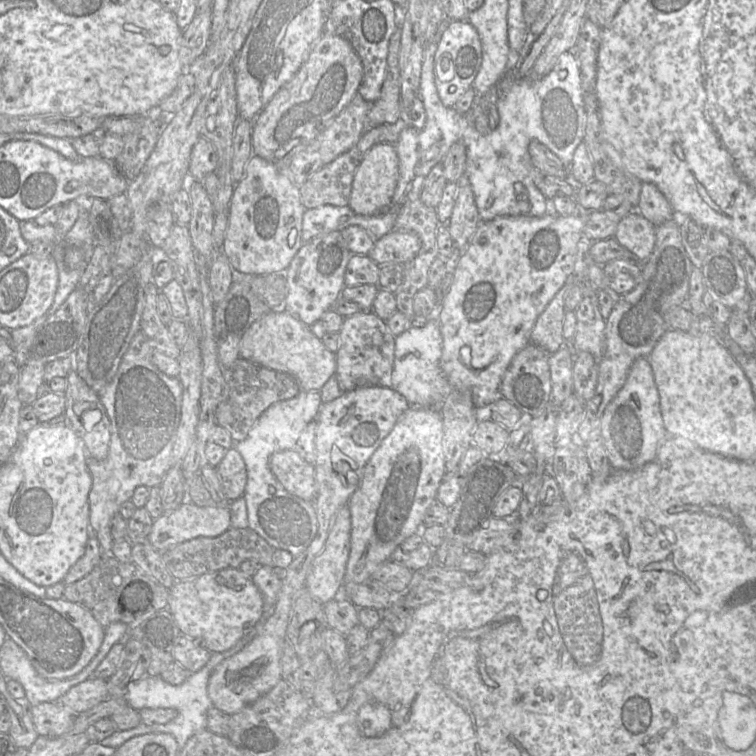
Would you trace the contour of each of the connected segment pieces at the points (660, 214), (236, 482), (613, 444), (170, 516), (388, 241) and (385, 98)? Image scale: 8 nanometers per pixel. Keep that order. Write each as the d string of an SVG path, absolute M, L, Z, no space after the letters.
M642 182L637 211L655 227L676 217L667 198L651 182Z
M235 448L227 450L221 462L215 467L225 497L229 501L244 494L247 472L245 463Z
M640 357L631 365L623 387L604 410L601 433L613 471L637 470L656 457L668 435L660 408L660 395L648 357Z
M186 499L177 509L164 512L154 520L148 539L158 552L165 552L178 544L197 537L217 537L229 529L230 524L229 507L199 507Z
M392 230L375 242L368 256L378 265L404 264L415 258L420 248L421 242L415 233Z
M397 26L389 42L386 78L382 91L367 116L368 129L380 124L393 124L400 118L400 39L401 27Z

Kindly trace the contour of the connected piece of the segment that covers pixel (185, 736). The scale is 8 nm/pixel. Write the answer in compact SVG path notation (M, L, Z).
M233 647L225 652L212 652L208 663L199 671L189 673L187 679L178 686L173 686L166 683L159 676L149 675L145 675L140 680L132 682L129 684L127 693L123 697L127 703L127 706L137 711L144 708L172 708L177 711L177 716L167 724L155 724L150 726L140 724L136 728L132 728L130 730L116 731L99 744L117 749L133 737L150 733L165 733L170 734L175 738L179 752L185 746L186 742L191 736L207 729L207 711L213 706L207 692L209 677L218 664L233 655Z

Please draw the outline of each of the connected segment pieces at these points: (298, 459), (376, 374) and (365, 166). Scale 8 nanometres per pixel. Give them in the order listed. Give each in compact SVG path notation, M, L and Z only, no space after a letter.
M295 450L273 453L269 459L269 467L286 491L305 501L314 502L317 495L314 466Z
M360 311L344 317L339 331L340 347L336 356L336 379L342 392L352 391L363 386L391 387L394 363L395 336L386 321L373 311Z
M387 142L374 145L367 152L356 171L350 196L350 208L355 213L365 216L380 212L390 204L398 183L398 178L399 158L395 145Z

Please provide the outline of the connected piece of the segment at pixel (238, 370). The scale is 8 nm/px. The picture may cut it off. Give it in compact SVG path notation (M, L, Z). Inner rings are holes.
M239 357L224 369L225 387L217 406L217 424L225 428L234 442L244 440L262 413L273 403L296 396L300 387L290 375Z

